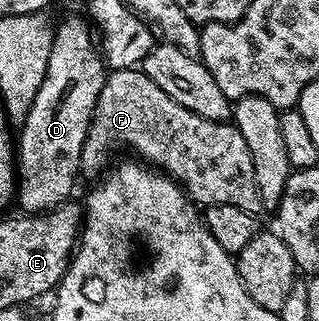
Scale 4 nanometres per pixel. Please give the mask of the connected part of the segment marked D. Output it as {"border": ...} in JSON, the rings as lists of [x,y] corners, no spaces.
{"border":[[[82,16],[79,17],[67,17],[60,25],[54,26],[53,32],[55,38],[51,44],[51,50],[49,51],[49,67],[45,71],[45,79],[41,83],[41,87],[37,91],[37,99],[33,99],[33,103],[29,107],[29,115],[23,121],[21,128],[17,133],[17,205],[19,205],[24,214],[27,215],[43,215],[47,210],[55,209],[64,201],[68,200],[72,196],[71,193],[75,189],[75,180],[80,180],[81,170],[79,164],[81,163],[81,151],[85,147],[85,135],[89,131],[91,126],[91,116],[93,111],[97,107],[97,95],[101,95],[101,87],[105,83],[105,79],[108,75],[108,70],[103,64],[103,54],[100,46],[97,44],[96,38],[93,36],[93,29],[90,24]]]}

